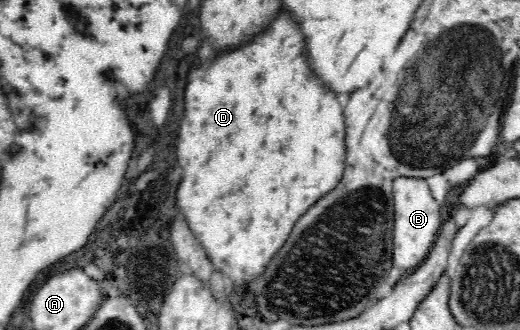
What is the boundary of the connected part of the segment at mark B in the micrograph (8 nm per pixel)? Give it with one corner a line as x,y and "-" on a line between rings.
395,177
392,179
394,198
394,226
393,226
393,265
399,269
411,272
424,262
433,244
436,242
442,217
442,205
436,202
429,190
428,182
420,177

